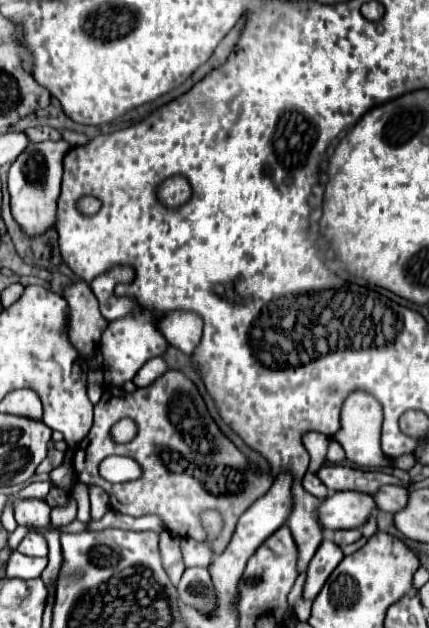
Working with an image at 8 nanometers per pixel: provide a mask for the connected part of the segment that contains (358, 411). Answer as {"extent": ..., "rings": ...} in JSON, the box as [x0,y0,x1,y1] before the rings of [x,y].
{"extent":[334,391,390,467],"rings":[[[352,391],[352,395],[348,395],[348,399],[344,399],[342,403],[340,431],[334,435],[334,439],[344,447],[346,457],[358,467],[386,467],[390,465],[390,459],[380,449],[380,427],[382,407],[376,397],[368,395],[366,391]]]}

